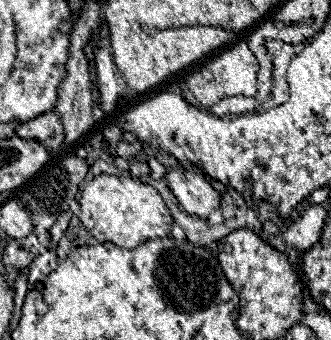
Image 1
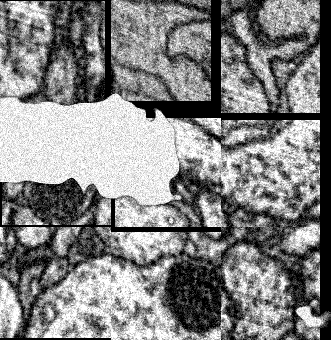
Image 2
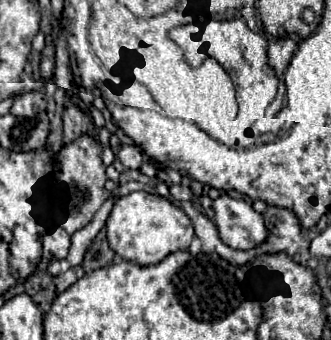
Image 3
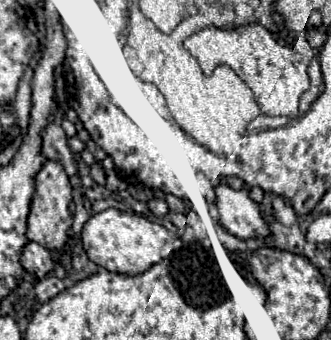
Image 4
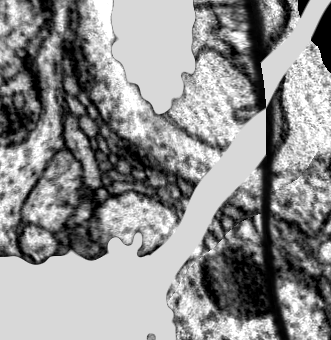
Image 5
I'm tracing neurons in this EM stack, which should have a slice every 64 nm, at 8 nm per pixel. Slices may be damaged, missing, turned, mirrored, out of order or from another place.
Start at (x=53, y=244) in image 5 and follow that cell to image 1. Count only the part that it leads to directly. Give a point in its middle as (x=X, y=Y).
(x=13, y=220)

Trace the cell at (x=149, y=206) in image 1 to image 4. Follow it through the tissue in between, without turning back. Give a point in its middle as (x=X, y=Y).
(x=125, y=243)

